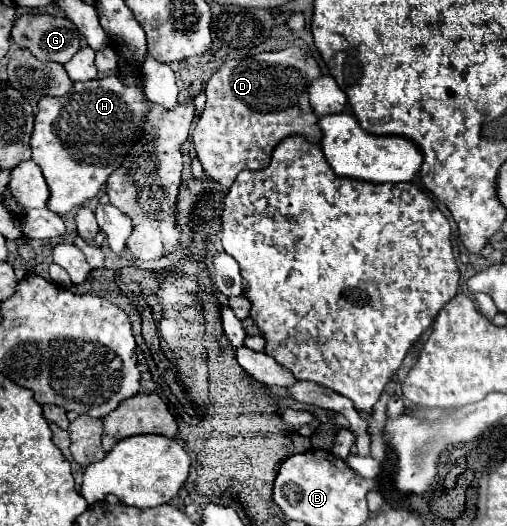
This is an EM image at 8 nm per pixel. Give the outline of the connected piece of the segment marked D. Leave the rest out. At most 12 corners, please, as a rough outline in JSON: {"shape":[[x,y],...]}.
{"shape":[[299,47],[227,61],[191,137],[229,187],[323,131]]}

